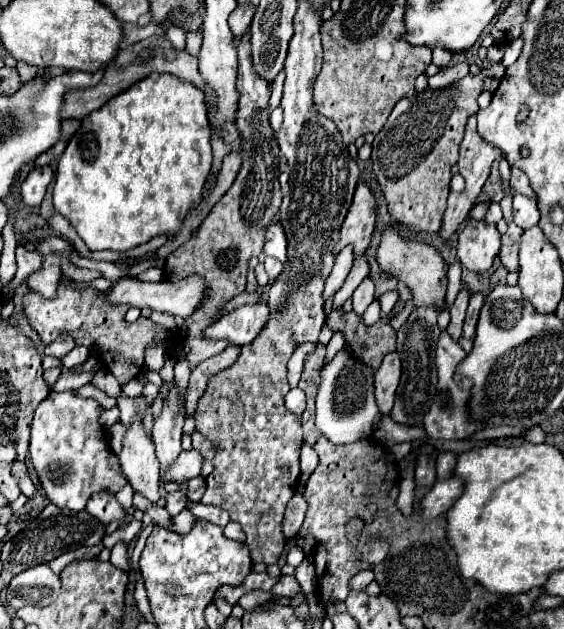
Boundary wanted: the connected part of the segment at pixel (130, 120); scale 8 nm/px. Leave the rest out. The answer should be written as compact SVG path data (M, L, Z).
M152 73L82 119L82 127L58 159L54 209L70 221L90 251L110 249L126 253L156 235L176 235L188 213L202 201L204 183L212 169L210 135L212 127L204 93L172 75Z

